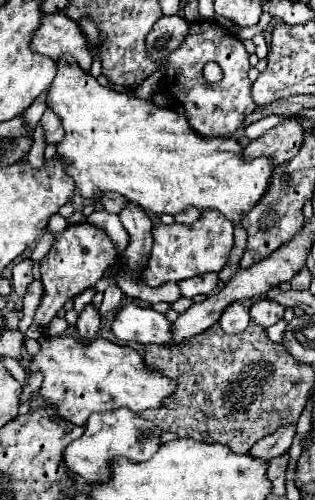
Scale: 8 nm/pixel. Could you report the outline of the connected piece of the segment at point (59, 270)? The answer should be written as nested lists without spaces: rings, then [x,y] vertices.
[[[89,223],[69,225],[63,233],[55,237],[51,251],[39,261],[45,295],[35,313],[35,323],[41,327],[47,325],[57,315],[57,311],[65,305],[65,301],[93,287],[105,275],[105,271],[111,269],[111,265],[115,263],[117,263],[117,251],[113,247],[113,241],[103,229]]]

